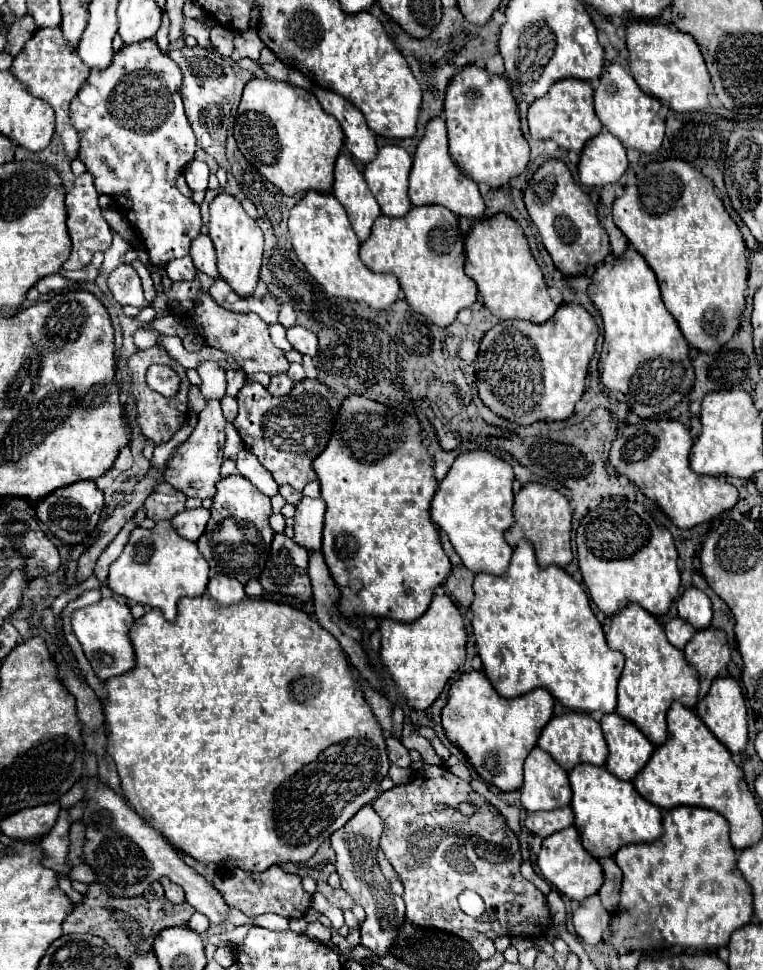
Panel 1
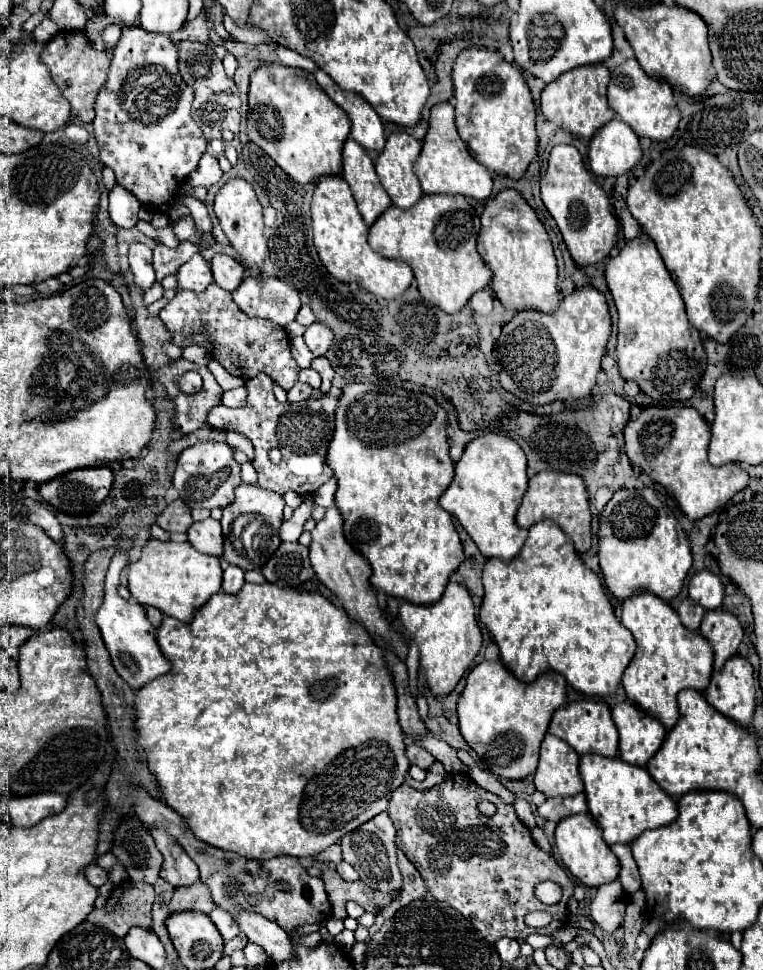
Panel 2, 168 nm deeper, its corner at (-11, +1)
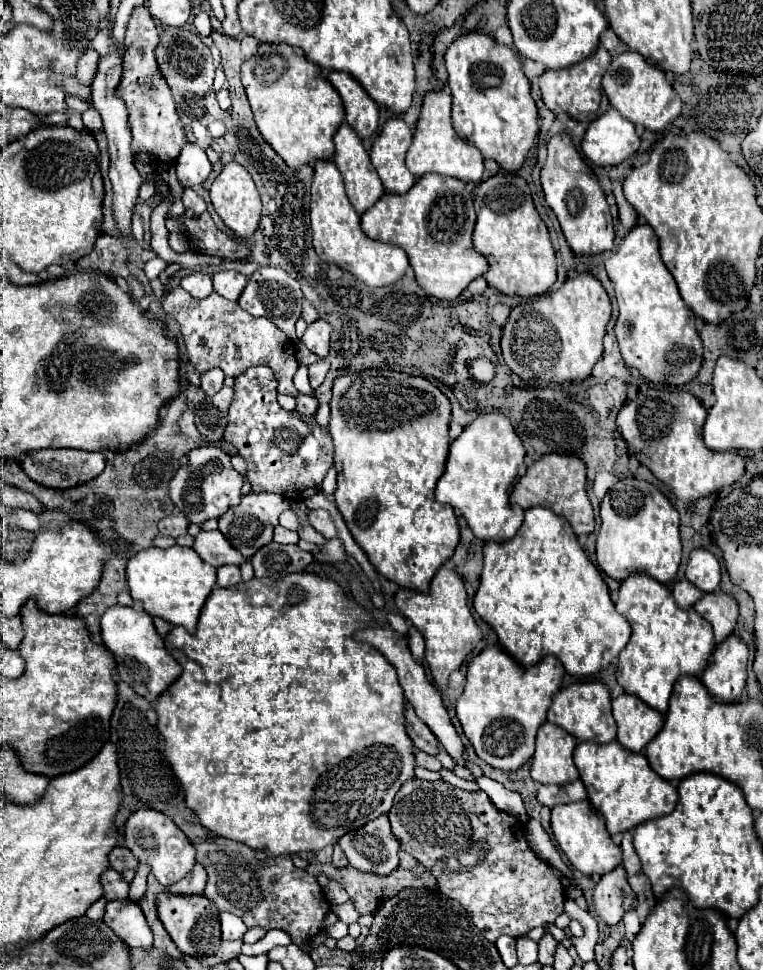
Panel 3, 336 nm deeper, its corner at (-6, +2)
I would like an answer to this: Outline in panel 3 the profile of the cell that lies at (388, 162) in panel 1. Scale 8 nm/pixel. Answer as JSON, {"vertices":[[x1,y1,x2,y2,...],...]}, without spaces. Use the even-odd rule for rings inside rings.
{"vertices":[[390,118,372,144,370,158,388,194,406,194,416,178,404,164,413,131,402,118]]}

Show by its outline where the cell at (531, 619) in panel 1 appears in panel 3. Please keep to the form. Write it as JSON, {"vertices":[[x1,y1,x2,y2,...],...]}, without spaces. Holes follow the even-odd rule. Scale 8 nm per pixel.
{"vertices":[[542,506,530,508,530,510,524,514,524,524,520,526,520,530,516,532,516,536,514,536,512,540,500,542,500,544,490,542,490,544,484,546,484,568,482,568,482,576,480,576,480,588,478,588,476,596,474,596,474,610,476,610,476,614,478,614,484,622,488,622,488,624,494,628,494,632,498,634,498,640,500,640,502,648,504,648,520,666,532,666,532,664,540,662,544,656,556,656,556,658,562,662,562,666,566,668,566,672,568,672,570,676,576,676,576,678,592,678,592,676,596,676,598,672,606,670,606,668,612,664,612,660,616,660,618,654,626,648,626,644,628,644,628,640,630,640,630,626,628,626,628,622,616,612,616,608,614,608,614,604,612,604,612,600,610,600,610,594,608,594,608,586,606,586,606,582,602,580,602,574,600,574,598,568,586,558,586,554,584,554,584,550,580,548,574,532,570,530,570,524,568,524,562,516,558,516,558,514,554,514,552,510,546,510,546,508,542,508]]}

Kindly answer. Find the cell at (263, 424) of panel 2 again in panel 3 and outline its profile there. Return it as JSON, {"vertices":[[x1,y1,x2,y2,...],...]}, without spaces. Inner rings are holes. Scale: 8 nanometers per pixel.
{"vertices":[[254,366,234,380,234,400,228,408,224,440,234,444,248,462,248,482,254,492,276,492,288,500,304,502,322,488,322,480,332,466,332,438,326,428,318,426,314,416,302,416,296,410,284,410,276,402,276,378,270,368]]}

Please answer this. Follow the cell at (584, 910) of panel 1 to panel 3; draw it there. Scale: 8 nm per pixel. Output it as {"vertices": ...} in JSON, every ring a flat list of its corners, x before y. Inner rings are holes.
{"vertices":[[622,866,602,876,592,896,596,916,610,926,622,920,622,916,630,910,632,900,634,900,634,892,626,882,626,872,622,870]]}

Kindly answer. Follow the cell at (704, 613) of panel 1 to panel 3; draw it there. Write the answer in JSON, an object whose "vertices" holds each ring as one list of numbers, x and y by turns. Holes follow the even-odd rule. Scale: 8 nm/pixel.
{"vertices":[[694,550,686,566,686,580,704,594,716,592,720,586,720,564,708,550]]}

